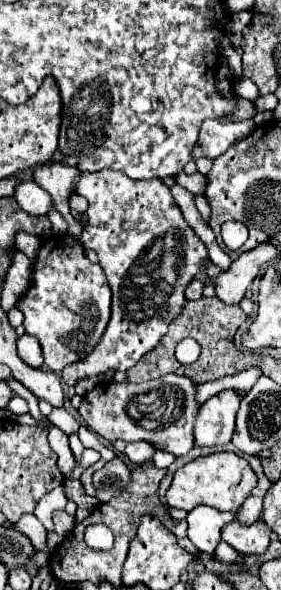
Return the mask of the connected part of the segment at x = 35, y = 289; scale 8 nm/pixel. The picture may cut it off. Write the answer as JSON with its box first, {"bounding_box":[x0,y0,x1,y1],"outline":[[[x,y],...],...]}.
{"bounding_box":[16,234,112,374],"outline":[[[54,234],[38,250],[30,288],[18,300],[16,306],[24,312],[26,332],[40,340],[46,366],[52,372],[60,374],[64,370],[64,366],[80,362],[80,358],[86,358],[86,354],[90,354],[94,350],[94,346],[100,342],[100,338],[108,326],[108,320],[110,320],[110,304],[112,304],[110,286],[106,282],[106,276],[104,276],[100,264],[94,264],[86,258],[84,248],[76,238],[72,238],[68,234]]]}

